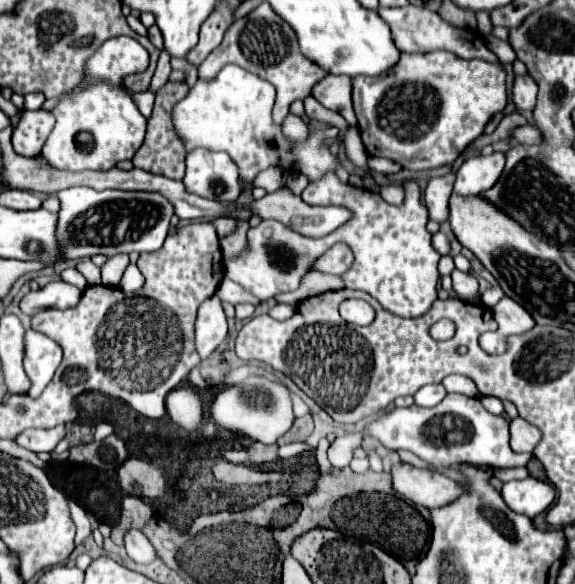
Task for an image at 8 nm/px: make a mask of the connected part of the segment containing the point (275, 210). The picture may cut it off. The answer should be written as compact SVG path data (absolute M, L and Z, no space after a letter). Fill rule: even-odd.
M281 187L275 193L269 193L263 199L253 201L251 211L259 213L263 219L277 219L277 221L285 223L287 227L291 227L293 231L307 235L307 237L325 237L327 233L335 231L339 225L343 225L351 217L351 213L343 207L313 207L313 205L307 205L299 195L291 193L289 187Z

